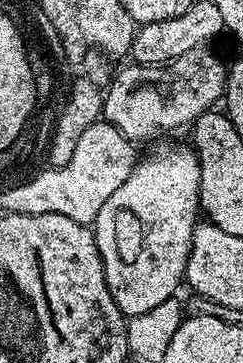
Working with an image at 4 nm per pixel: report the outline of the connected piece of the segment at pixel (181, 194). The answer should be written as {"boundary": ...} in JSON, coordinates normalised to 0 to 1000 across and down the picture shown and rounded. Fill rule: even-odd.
{"boundary":[[[646,394],[613,430],[580,427],[547,457],[519,501],[440,545],[436,562],[387,609],[387,653],[412,722],[428,736],[428,785],[481,860],[539,876],[634,854],[650,832],[712,824],[720,799],[749,782],[757,719],[790,672],[790,636],[827,581],[819,556],[819,435],[786,405],[737,408],[724,397]]]}

